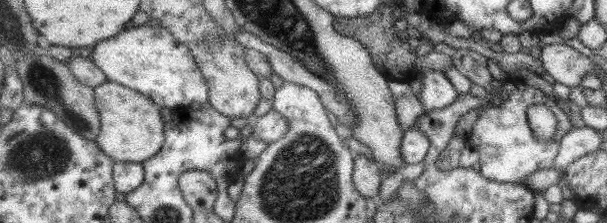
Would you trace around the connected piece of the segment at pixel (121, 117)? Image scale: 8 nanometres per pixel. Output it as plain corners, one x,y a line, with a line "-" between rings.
110,81
94,89
101,130
96,143
114,162
143,163
152,158
164,143
164,123
160,108
137,91

